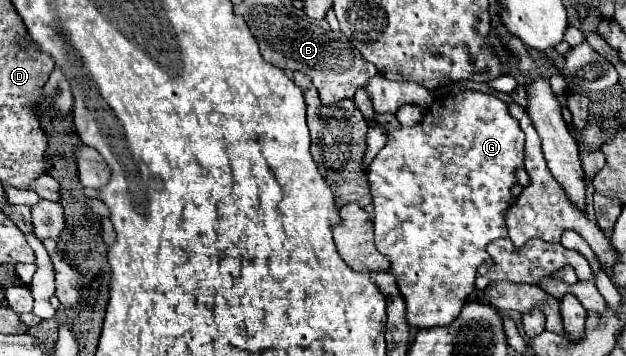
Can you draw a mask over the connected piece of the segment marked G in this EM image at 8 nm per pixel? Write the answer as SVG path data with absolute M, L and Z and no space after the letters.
M464 92L458 96L448 96L442 104L432 104L428 114L422 118L420 124L408 128L402 126L398 130L392 130L388 134L386 146L378 152L378 156L372 160L368 166L368 182L370 182L370 192L374 196L374 234L376 234L376 248L390 260L390 272L396 278L398 290L406 302L406 320L414 328L434 328L434 326L450 326L454 318L460 314L462 306L466 304L468 296L474 290L474 276L478 266L484 262L490 262L490 256L486 252L486 246L492 240L508 236L506 226L504 226L504 212L510 206L510 188L516 184L514 172L522 168L524 160L524 132L520 130L518 122L510 116L506 102L492 94L484 92Z

